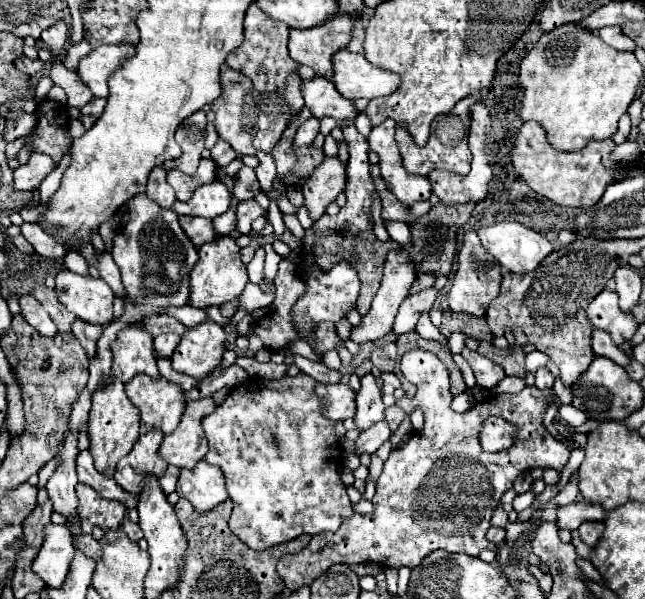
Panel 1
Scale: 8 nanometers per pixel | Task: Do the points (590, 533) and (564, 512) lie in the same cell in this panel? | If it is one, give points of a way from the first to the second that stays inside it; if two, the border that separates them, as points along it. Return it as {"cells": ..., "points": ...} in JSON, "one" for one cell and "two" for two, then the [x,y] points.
{"cells":"two","points":[[578,529],[583,523],[586,523],[587,521],[603,522]]}

